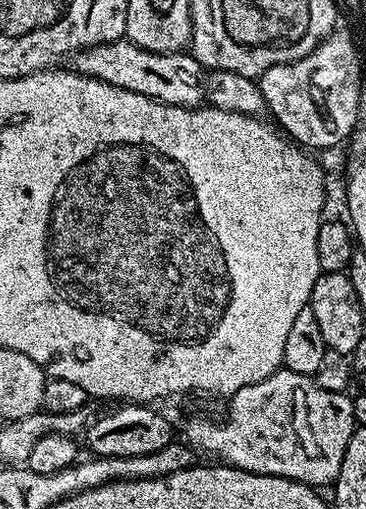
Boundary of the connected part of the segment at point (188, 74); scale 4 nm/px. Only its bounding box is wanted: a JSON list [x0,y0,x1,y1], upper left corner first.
[75,39,206,107]

